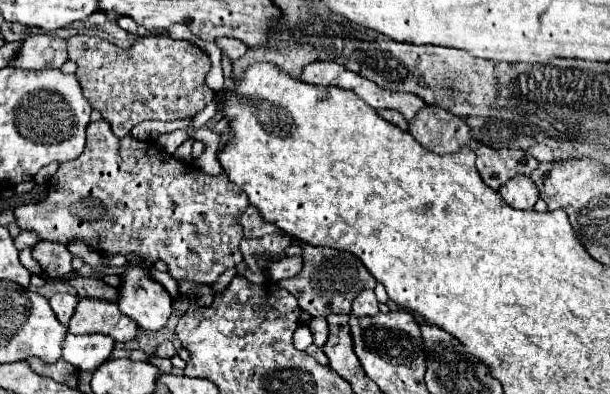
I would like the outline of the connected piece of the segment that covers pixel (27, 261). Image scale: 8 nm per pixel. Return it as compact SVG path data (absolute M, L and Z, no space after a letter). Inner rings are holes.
M29 247L23 249L23 251L19 253L19 259L21 259L21 265L23 265L29 273L33 273L33 275L41 275L41 273L43 273L41 267L33 261L33 257L31 257L31 249L29 249Z

